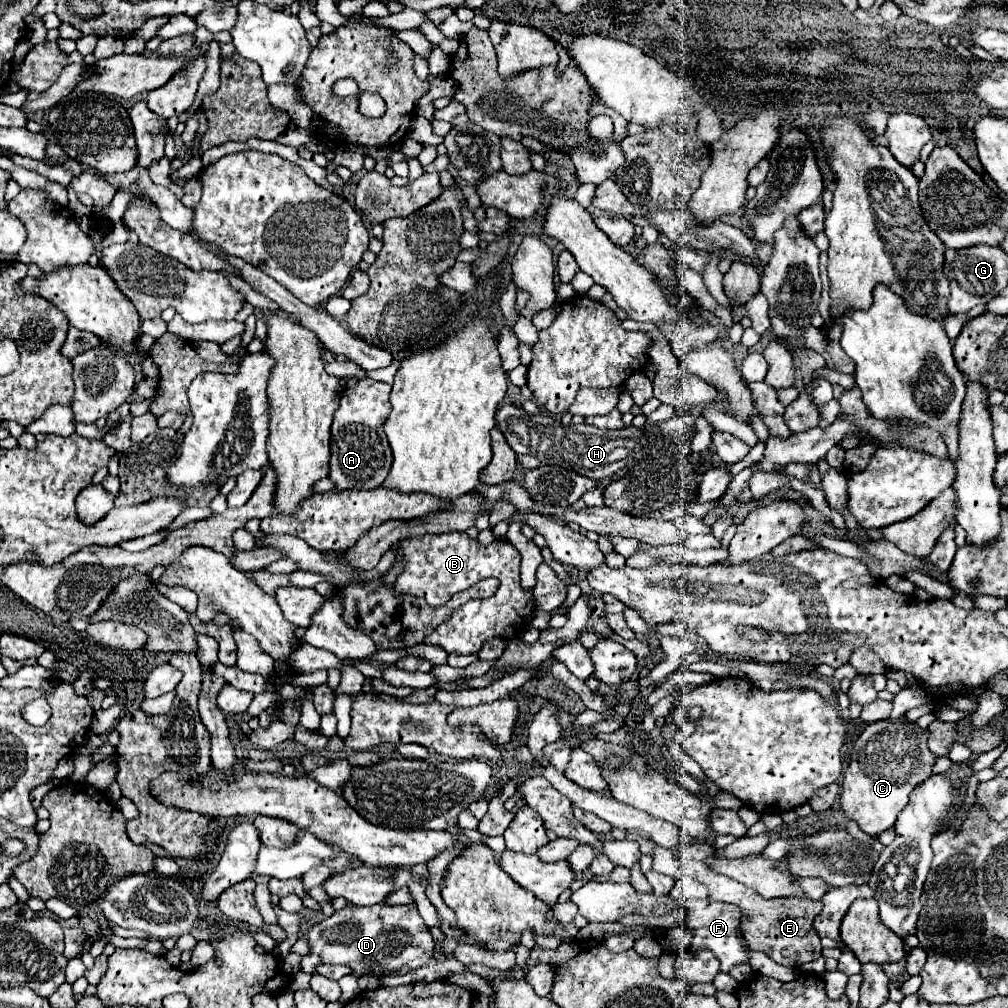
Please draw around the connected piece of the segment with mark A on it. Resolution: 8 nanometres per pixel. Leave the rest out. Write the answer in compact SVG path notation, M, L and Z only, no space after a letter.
M371 378L359 380L357 386L343 392L331 426L329 478L335 484L335 492L343 492L345 488L379 488L387 478L393 456L381 426L391 412L389 392L389 384Z

